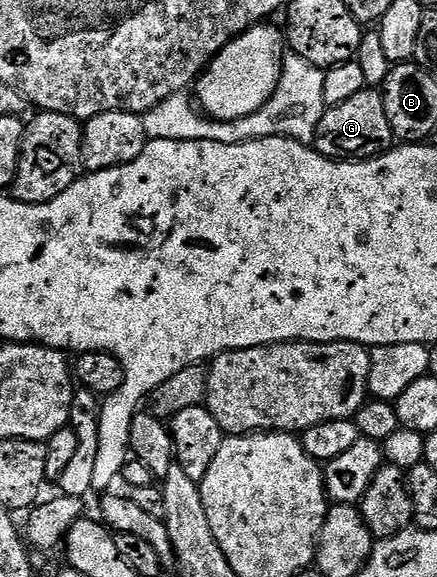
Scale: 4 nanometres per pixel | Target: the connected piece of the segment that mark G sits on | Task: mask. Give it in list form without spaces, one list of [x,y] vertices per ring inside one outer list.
[[[368,88],[357,92],[342,104],[326,107],[317,124],[313,149],[337,162],[357,162],[385,154],[396,145],[397,139],[385,113],[385,100],[378,89]]]

